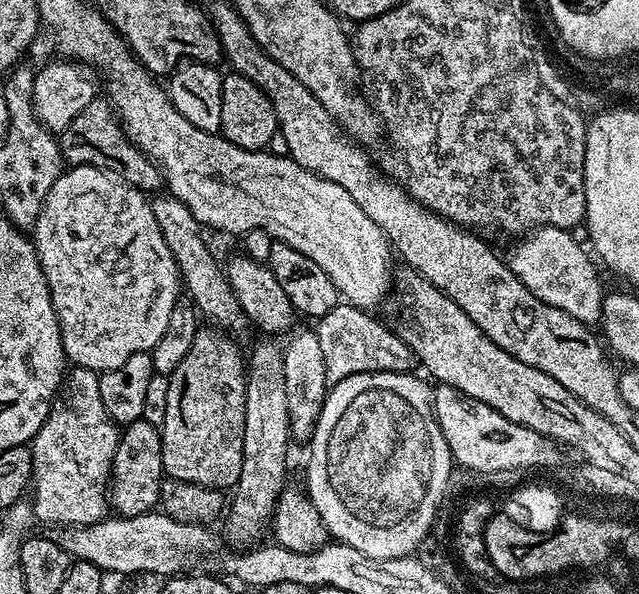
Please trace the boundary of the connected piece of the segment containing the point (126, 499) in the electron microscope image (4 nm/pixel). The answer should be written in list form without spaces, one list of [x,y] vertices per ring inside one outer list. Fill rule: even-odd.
[[[144,419],[124,426],[117,439],[113,471],[109,478],[108,508],[119,517],[134,517],[156,510],[161,500],[161,482],[164,477],[160,428]]]

